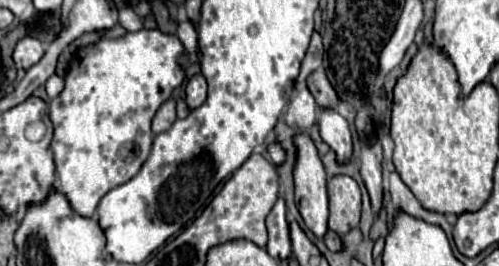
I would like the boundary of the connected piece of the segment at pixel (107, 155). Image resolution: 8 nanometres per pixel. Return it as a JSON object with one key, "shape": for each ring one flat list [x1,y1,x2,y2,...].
{"shape":[[139,29,135,33,127,31,123,37,99,39,97,43,81,47,75,53,65,77,65,89,49,105,49,117,55,127,51,151,59,175,57,189,61,189,77,215,93,217,101,197,135,177,145,163,153,143,151,121,157,109,169,101,173,91,185,81,185,69,179,61,183,53,185,47,179,37,163,33,161,29]]}

